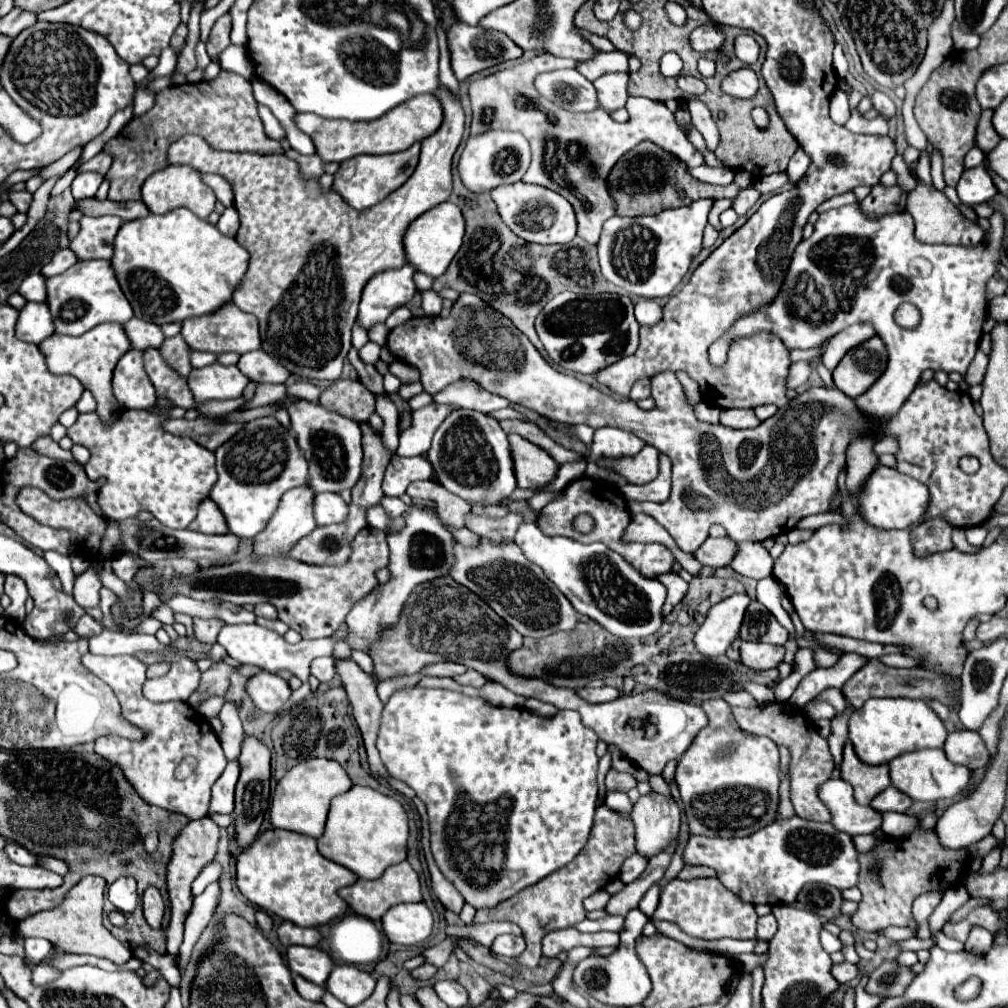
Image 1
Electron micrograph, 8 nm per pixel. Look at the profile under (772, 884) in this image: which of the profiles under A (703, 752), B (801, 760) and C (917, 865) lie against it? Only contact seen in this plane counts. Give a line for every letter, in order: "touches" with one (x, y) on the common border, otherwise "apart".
A: touches (735, 836)
B: touches (810, 820)
C: touches (858, 869)

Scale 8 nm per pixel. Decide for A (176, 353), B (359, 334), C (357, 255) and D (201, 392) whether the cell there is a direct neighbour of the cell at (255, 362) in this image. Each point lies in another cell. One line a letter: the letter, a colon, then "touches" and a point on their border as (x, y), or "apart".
A: apart
B: apart
C: touches (278, 360)
D: touches (243, 373)

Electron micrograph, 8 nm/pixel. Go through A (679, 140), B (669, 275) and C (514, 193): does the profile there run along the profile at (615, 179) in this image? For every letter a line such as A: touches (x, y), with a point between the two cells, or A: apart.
A: touches (628, 151)
B: touches (664, 209)
C: apart

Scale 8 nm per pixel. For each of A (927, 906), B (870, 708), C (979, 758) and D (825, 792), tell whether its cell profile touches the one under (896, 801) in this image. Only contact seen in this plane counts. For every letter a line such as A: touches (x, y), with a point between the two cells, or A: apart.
A: apart
B: apart
C: apart
D: touches (874, 808)

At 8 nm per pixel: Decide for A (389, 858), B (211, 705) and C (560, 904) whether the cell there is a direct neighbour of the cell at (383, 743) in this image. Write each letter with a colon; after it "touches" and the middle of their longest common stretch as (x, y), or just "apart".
A: apart
B: apart
C: touches (551, 872)

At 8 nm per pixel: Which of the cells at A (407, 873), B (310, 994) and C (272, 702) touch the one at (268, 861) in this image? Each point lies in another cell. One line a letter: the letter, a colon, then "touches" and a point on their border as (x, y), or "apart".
A: touches (342, 897)
B: apart
C: apart

